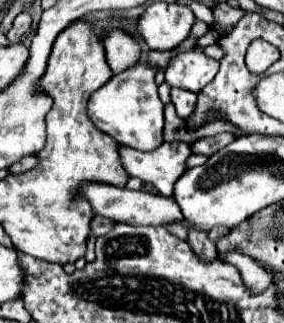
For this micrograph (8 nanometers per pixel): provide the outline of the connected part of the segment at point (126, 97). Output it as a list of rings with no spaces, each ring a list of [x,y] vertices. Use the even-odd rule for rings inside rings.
[[[133,65],[131,69],[113,75],[95,95],[91,95],[87,111],[95,127],[121,145],[153,151],[163,143],[163,103],[155,85],[155,69],[149,65]]]

